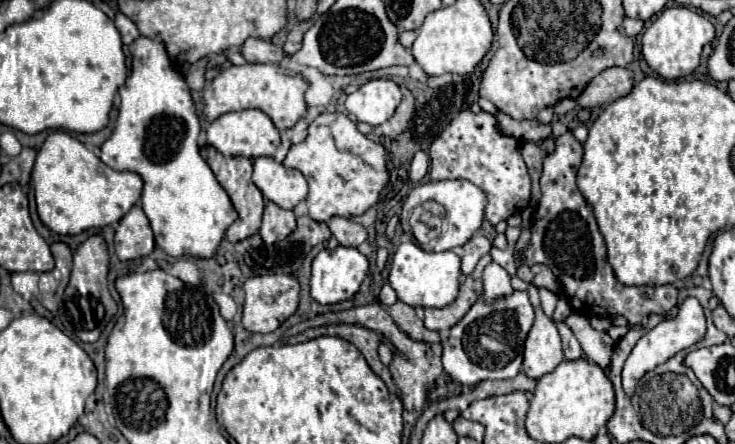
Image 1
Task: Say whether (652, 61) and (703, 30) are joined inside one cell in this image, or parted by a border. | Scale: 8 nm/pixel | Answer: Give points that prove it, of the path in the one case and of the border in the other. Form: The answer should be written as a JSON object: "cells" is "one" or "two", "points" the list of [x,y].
{"cells":"one","points":[[678,45]]}

